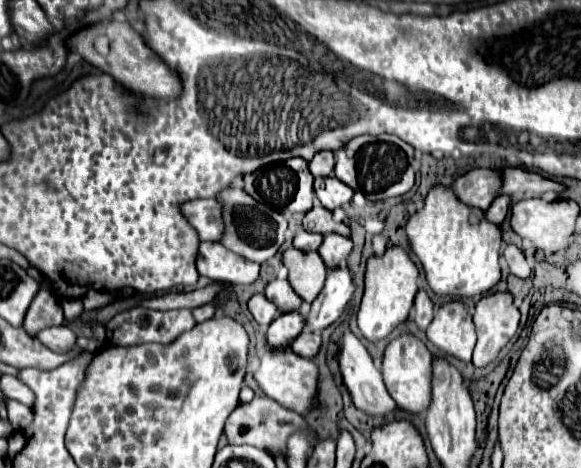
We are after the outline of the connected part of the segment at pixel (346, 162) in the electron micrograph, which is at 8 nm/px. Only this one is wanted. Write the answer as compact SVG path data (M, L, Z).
M361 135L351 139L335 153L335 175L353 191L361 191L369 201L383 201L407 193L415 183L415 171L409 165L413 147L395 135Z

